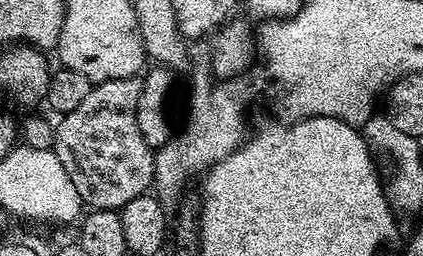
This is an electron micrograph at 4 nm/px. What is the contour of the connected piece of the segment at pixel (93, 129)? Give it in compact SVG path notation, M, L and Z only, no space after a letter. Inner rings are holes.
M118 79L92 86L82 105L58 120L55 128L55 156L65 165L69 181L88 208L119 211L133 197L141 197L154 184L155 151L141 137L137 109L143 92L143 80Z

